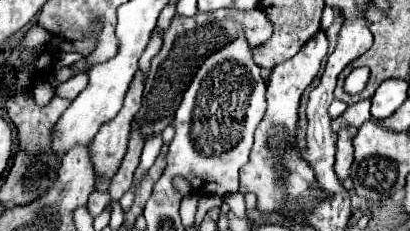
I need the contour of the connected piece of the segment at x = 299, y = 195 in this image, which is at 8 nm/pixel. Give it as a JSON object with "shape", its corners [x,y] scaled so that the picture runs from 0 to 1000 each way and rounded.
{"shape":[[[776,143],[712,255],[663,299],[654,394],[649,394],[654,472],[639,532],[624,558],[610,697],[605,714],[590,723],[590,749],[585,749],[585,835],[624,835],[629,905],[639,922],[707,931],[707,905],[756,905],[766,879],[776,879],[790,853],[766,775],[766,740],[732,680],[717,584],[722,584],[722,541],[727,541],[732,420],[741,385],[771,333],[780,273],[795,247],[795,221],[800,221],[800,169],[790,143]]]}

